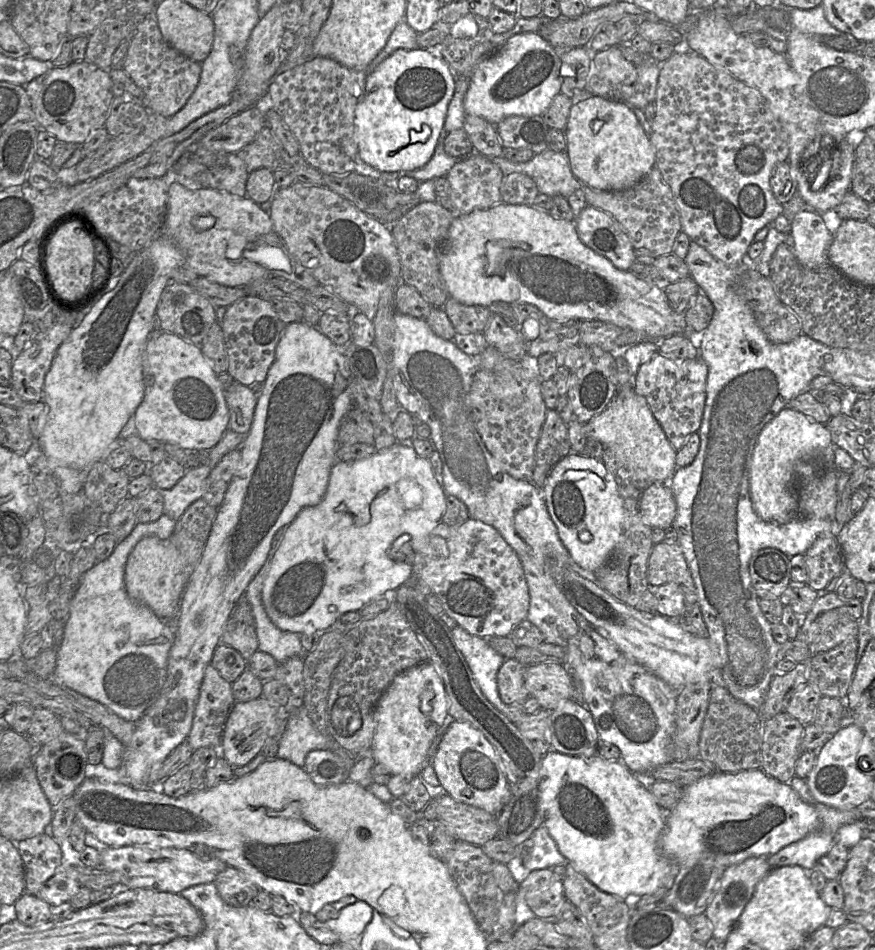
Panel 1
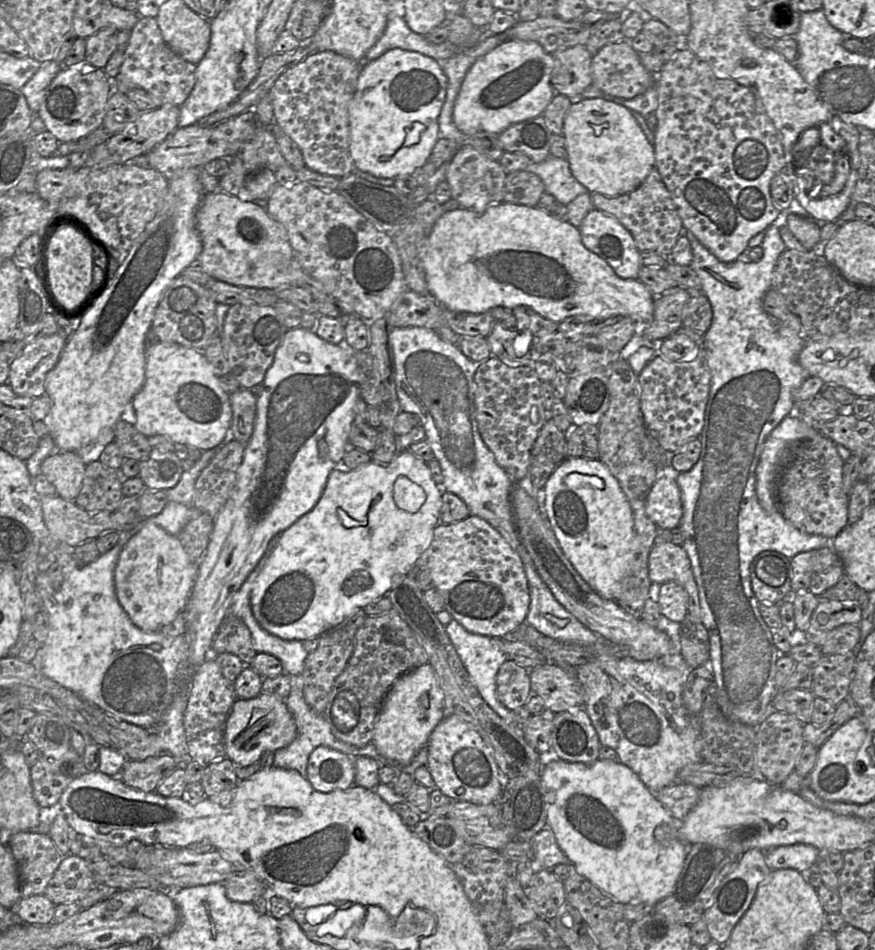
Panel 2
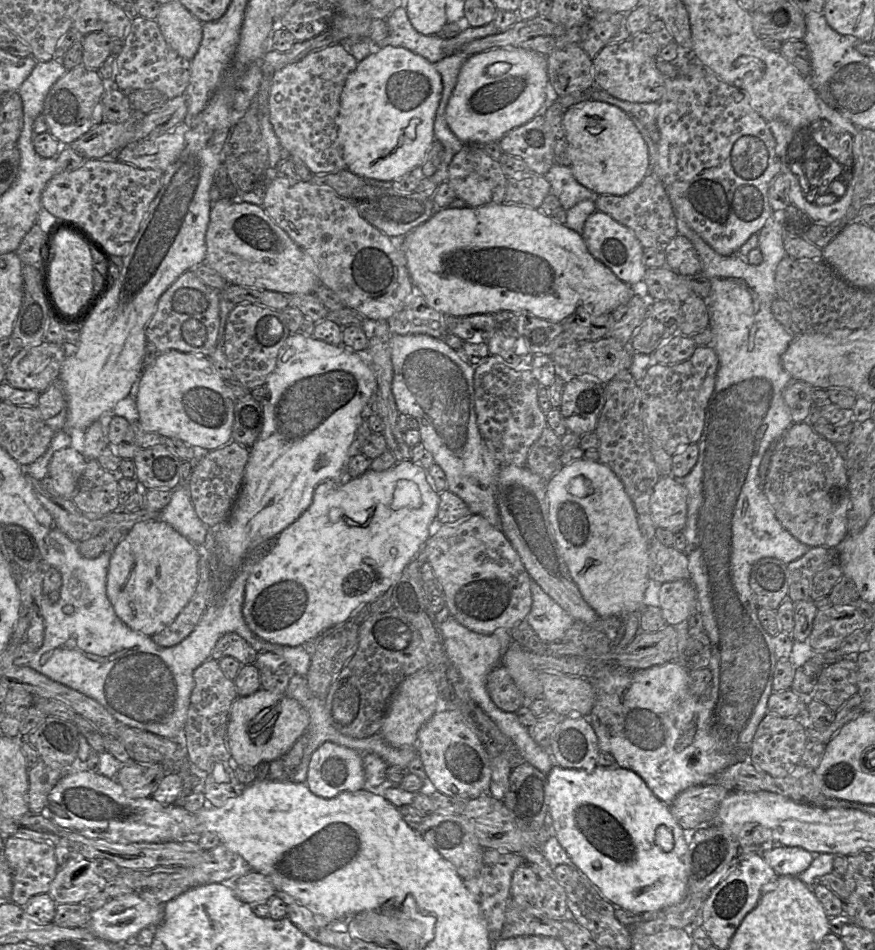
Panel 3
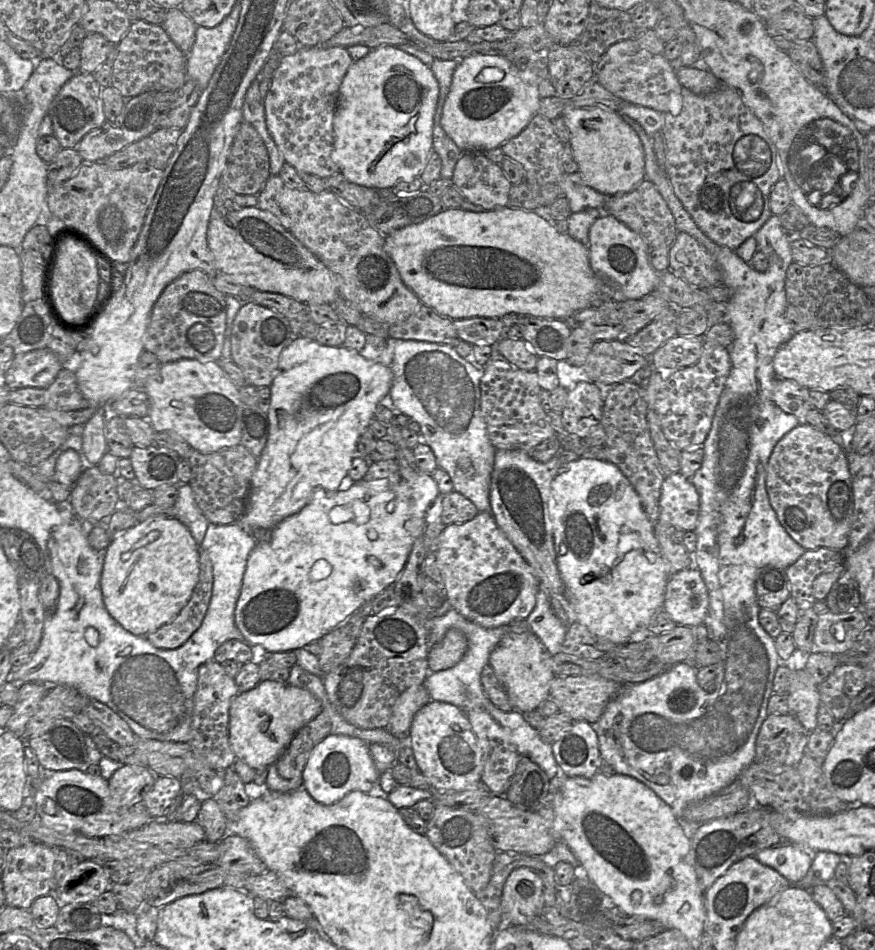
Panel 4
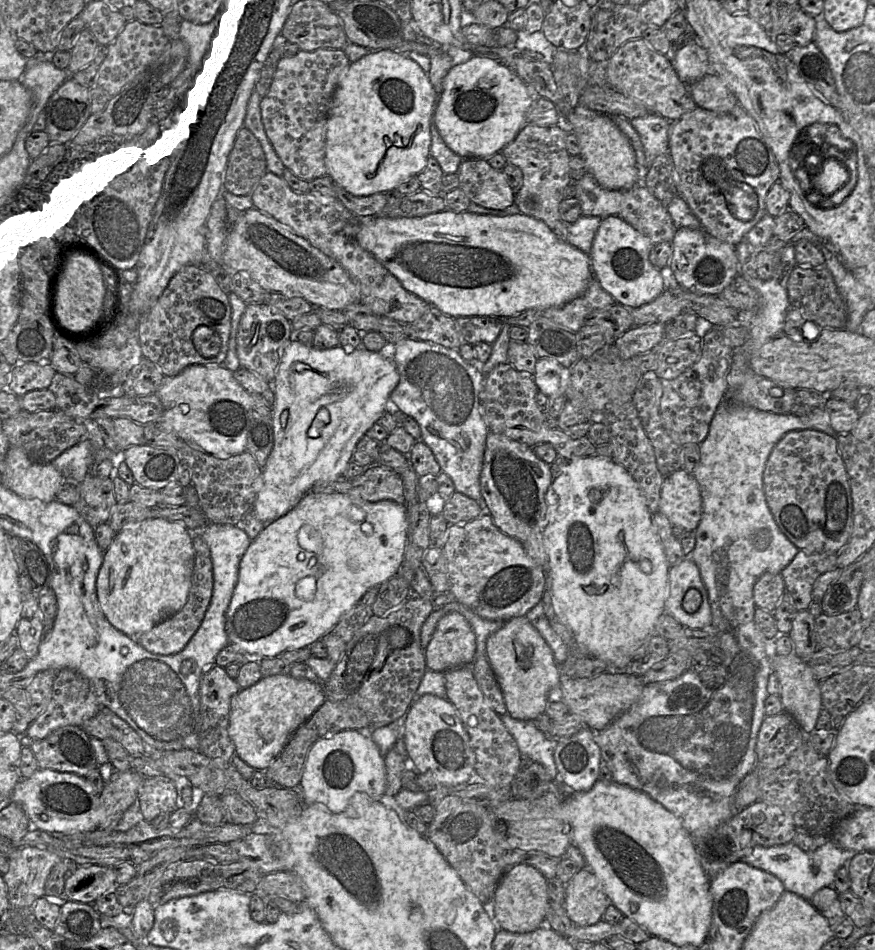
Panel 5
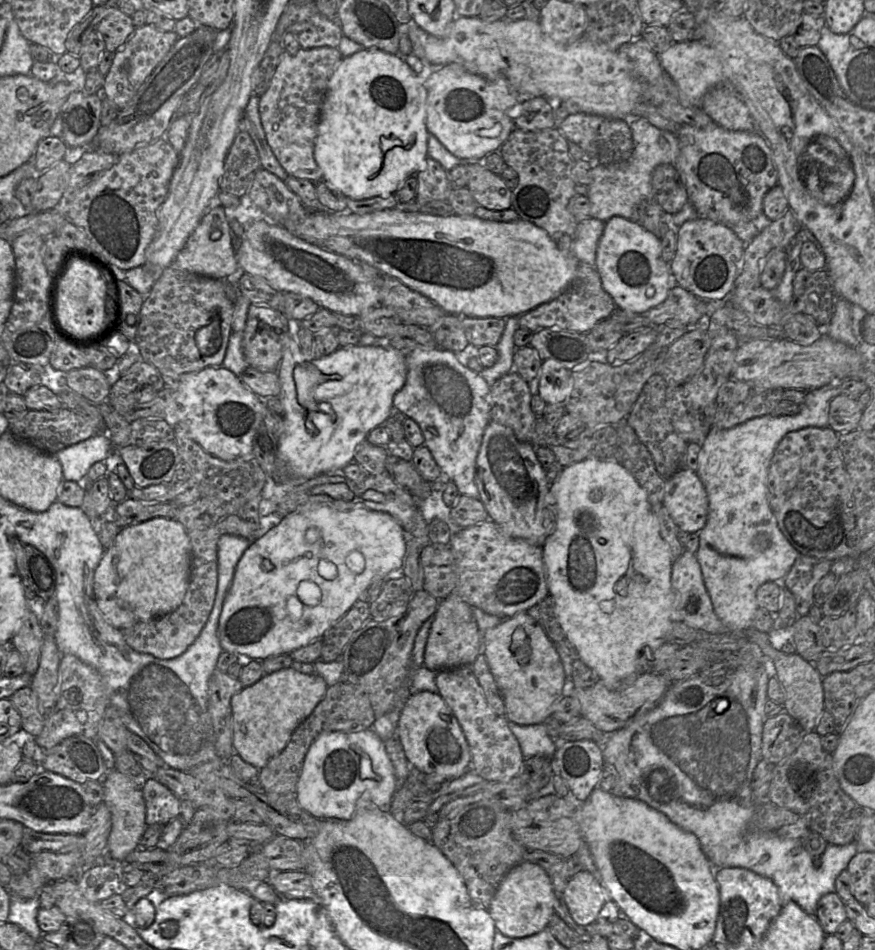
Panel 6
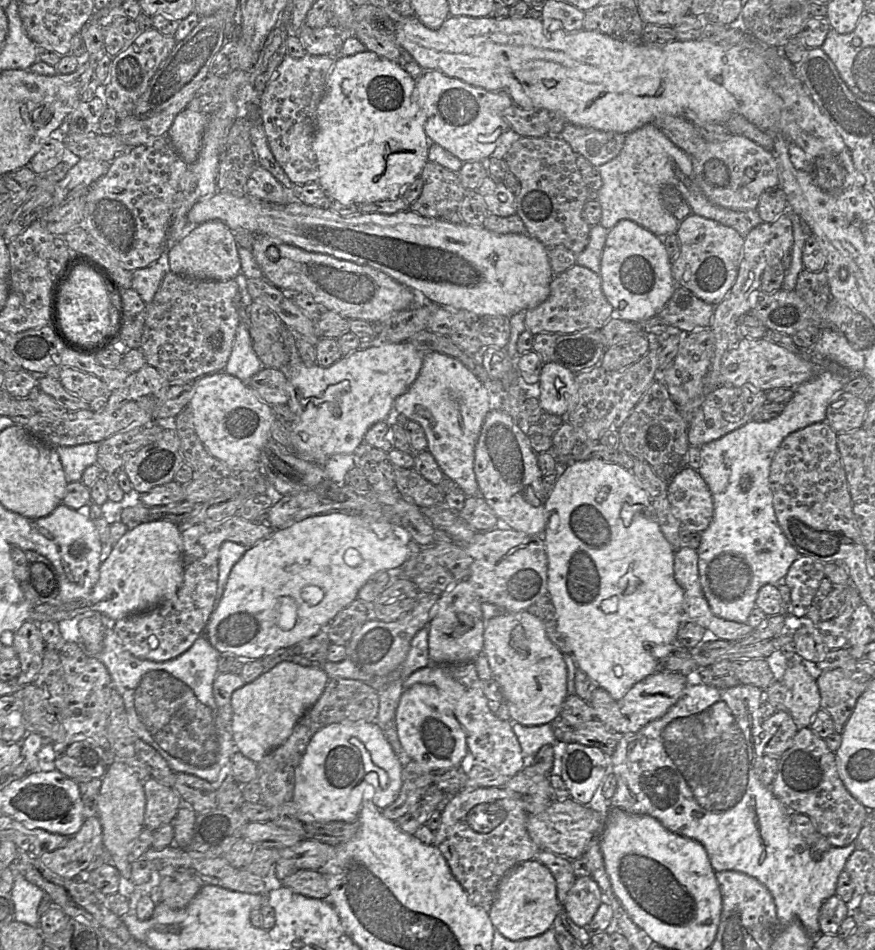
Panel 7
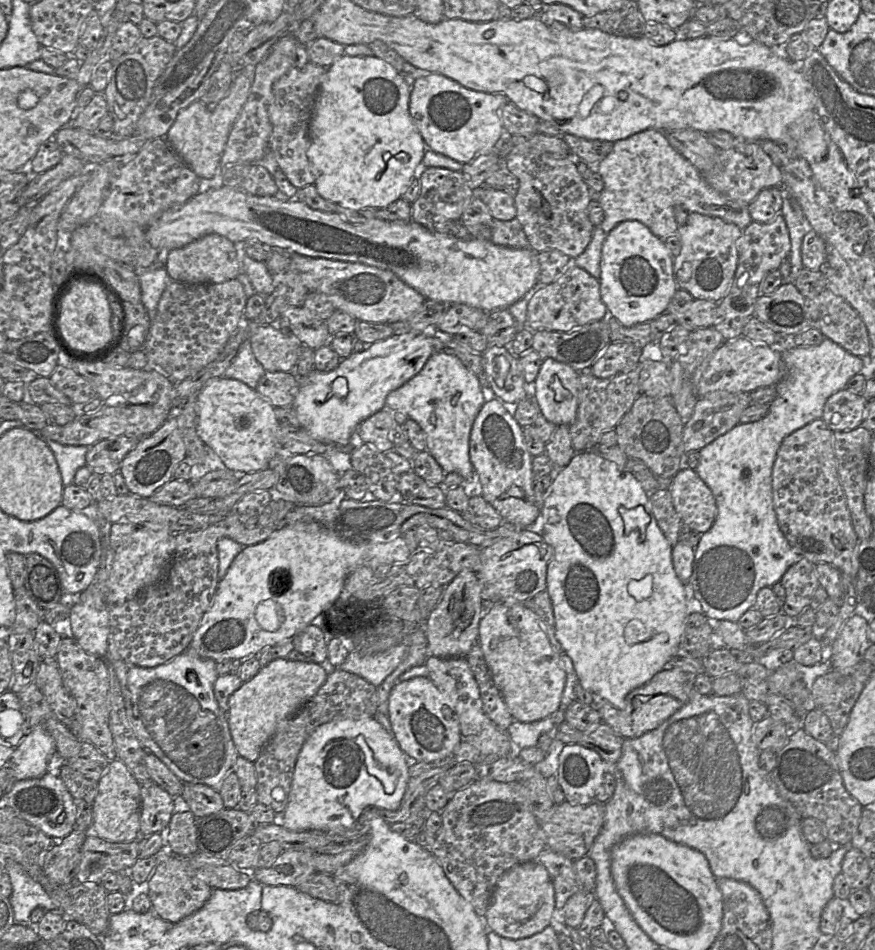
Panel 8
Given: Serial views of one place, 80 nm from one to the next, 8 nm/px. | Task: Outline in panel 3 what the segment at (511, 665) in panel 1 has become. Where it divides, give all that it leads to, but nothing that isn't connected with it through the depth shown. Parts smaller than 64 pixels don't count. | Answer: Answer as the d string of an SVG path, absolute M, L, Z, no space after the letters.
M502 665L488 674L486 688L495 705L505 712L515 713L526 705L525 696Z

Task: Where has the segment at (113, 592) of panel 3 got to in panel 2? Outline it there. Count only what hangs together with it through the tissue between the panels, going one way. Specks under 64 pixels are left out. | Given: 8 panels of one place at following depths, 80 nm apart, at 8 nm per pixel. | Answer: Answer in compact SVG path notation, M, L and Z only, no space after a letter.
M146 524L128 540L119 555L114 571L116 595L134 625L145 632L158 632L185 609L197 573L198 565L190 559L177 536L155 524Z

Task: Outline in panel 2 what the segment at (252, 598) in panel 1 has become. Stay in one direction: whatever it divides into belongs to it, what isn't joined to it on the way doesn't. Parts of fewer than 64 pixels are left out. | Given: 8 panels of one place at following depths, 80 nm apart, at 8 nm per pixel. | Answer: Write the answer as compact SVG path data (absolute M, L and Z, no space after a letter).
M253 583L248 590L246 601L243 597L241 614L243 616L242 621L249 628L252 639L256 644L254 649L257 653L264 652L277 657L282 663L285 674L301 675L309 653L305 650L301 641L281 639L270 634L259 625L251 610L252 589Z

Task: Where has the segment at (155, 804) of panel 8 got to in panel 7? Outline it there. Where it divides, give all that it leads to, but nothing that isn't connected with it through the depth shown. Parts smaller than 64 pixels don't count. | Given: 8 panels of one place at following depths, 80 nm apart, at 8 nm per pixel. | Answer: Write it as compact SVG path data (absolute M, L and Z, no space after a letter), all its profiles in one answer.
M153 777L143 782L143 786L146 796L144 828L154 832L162 825L173 822L183 802L173 788L161 784Z

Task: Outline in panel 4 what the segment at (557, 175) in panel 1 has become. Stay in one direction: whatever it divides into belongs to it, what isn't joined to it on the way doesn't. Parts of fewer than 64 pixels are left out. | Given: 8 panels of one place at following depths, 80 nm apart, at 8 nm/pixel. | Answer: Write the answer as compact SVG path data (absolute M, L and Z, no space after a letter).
M579 172L564 173L558 186L569 202L571 213L580 212L588 208L602 209L607 200L606 195L588 186Z

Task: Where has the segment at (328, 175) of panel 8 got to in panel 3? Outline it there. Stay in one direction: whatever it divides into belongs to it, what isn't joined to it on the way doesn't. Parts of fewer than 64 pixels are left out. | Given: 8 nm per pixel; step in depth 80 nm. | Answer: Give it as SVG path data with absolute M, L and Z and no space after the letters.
M386 46L358 62L345 82L337 115L346 169L362 178L391 182L402 180L416 169L422 170L434 142L434 121L442 90L442 79L434 64L404 48Z

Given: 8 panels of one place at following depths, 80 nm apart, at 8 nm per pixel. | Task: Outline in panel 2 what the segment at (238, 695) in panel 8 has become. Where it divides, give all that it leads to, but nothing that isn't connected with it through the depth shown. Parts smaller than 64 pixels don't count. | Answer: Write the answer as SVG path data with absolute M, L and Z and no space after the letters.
M265 693L251 699L237 698L225 724L226 757L236 766L249 766L259 762L264 752L289 745L296 736L296 723L284 699Z

